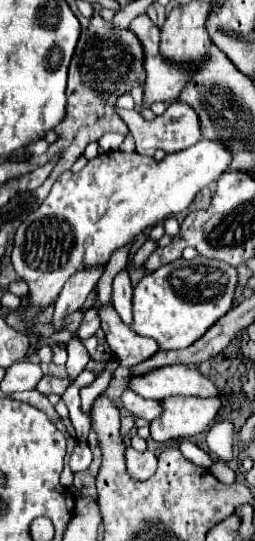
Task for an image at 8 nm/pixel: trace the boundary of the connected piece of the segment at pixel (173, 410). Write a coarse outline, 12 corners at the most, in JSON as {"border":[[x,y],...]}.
{"border":[[166,397],[150,437],[164,443],[198,435],[222,403]]}

